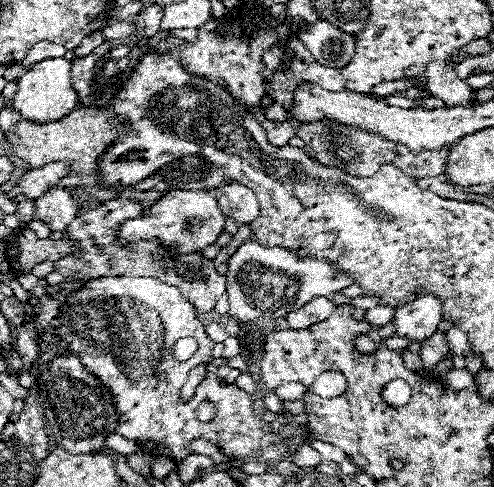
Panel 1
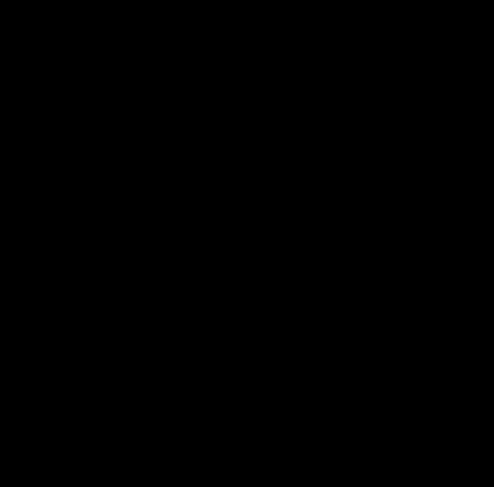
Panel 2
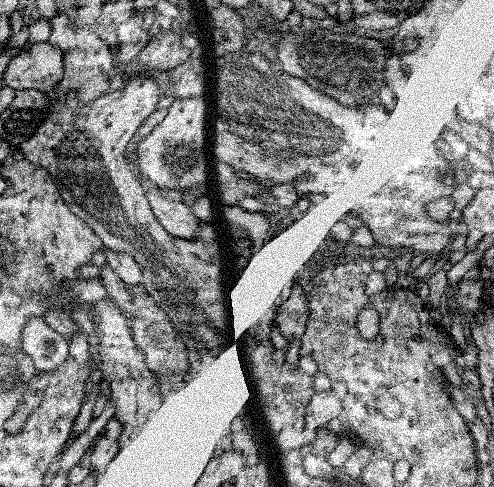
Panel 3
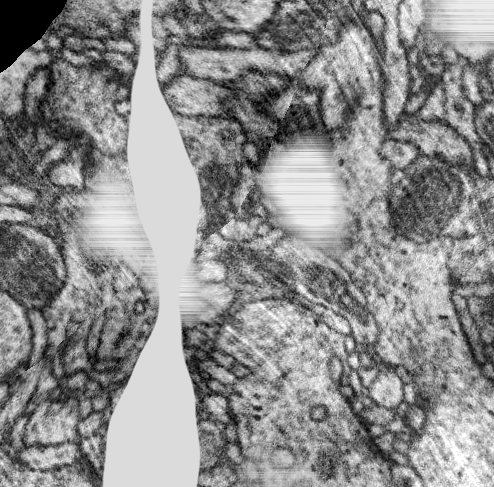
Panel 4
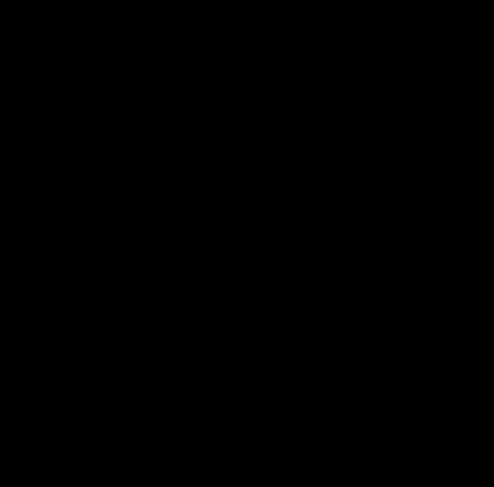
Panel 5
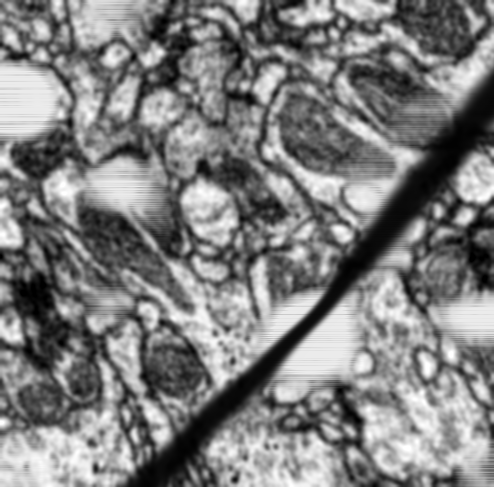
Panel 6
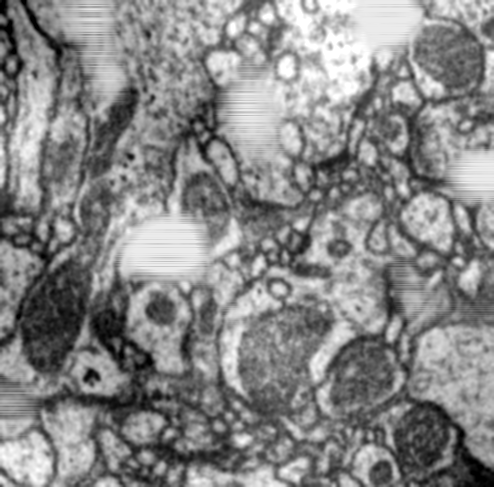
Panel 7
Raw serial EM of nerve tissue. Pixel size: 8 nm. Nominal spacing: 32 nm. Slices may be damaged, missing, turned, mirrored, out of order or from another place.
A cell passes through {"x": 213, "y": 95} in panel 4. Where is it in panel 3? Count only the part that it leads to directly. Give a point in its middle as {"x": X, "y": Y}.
{"x": 162, "y": 51}

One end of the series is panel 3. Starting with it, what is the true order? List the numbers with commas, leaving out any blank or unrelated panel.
3, 7, 1, 6, 4

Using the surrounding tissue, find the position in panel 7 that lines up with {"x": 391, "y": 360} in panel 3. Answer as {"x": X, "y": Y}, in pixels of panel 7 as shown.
{"x": 304, "y": 97}

